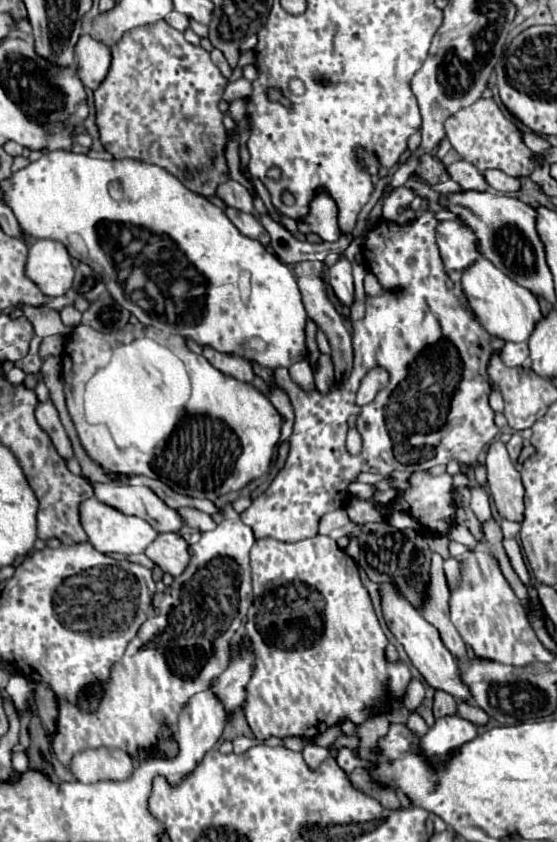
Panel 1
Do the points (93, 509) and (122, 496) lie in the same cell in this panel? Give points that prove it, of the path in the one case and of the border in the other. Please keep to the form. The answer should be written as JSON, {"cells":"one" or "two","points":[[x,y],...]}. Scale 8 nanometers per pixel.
{"cells":"two","points":[[94,497],[100,500],[100,502],[115,508],[118,512],[122,512],[122,514],[137,516],[142,518],[142,520],[146,520],[159,533]]}

